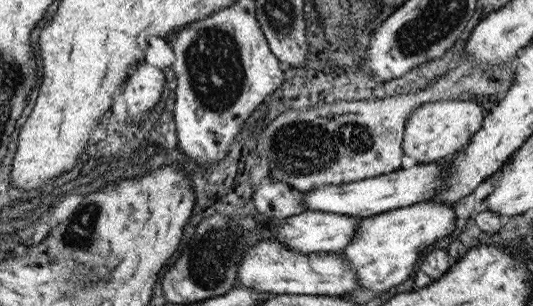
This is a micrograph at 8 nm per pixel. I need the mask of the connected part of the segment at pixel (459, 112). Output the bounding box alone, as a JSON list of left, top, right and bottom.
[404,99,484,164]

